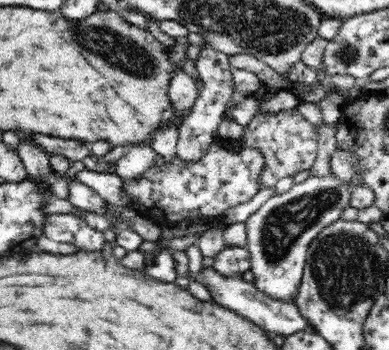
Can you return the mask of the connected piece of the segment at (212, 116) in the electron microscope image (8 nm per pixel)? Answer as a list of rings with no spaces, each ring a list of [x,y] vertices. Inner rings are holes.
[[[206,42],[200,45],[200,53],[195,61],[200,78],[203,82],[203,89],[197,96],[191,113],[185,118],[180,126],[179,140],[176,148],[176,156],[180,161],[186,163],[198,162],[204,153],[218,140],[218,128],[221,123],[222,113],[226,110],[226,104],[236,93],[232,91],[232,66],[229,65],[229,56],[212,49]]]

